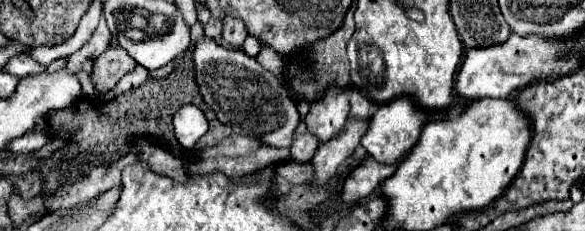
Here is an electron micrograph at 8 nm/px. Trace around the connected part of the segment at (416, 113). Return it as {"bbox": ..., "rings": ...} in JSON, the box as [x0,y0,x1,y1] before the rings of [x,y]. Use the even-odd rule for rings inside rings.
{"bbox":[361,99,427,163],"rings":[[[395,99],[387,105],[381,105],[375,111],[375,115],[369,117],[369,127],[361,139],[361,145],[379,163],[395,163],[397,157],[401,157],[419,141],[419,135],[425,123],[427,123],[427,113],[421,107],[411,103],[411,99]]]}

